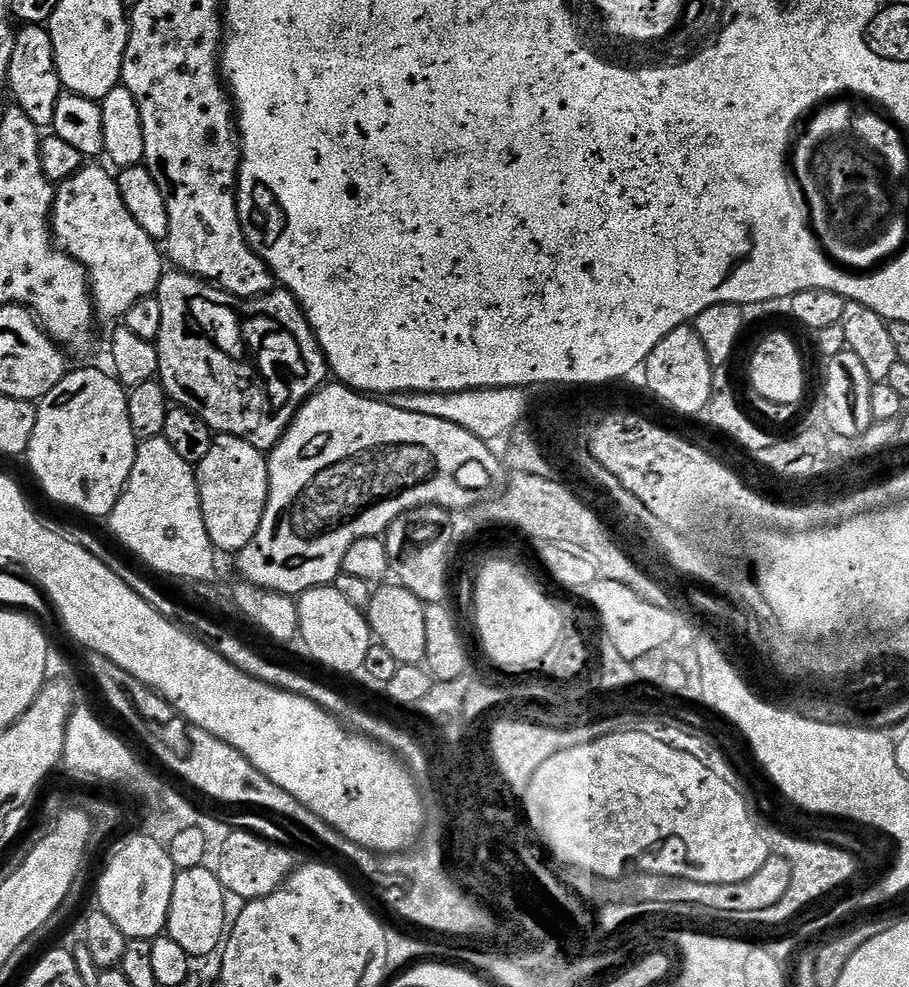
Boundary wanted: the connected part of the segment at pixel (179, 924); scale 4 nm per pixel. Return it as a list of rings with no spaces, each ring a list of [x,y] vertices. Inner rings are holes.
[[[211,867],[177,871],[174,894],[170,898],[167,936],[174,938],[174,942],[178,942],[178,946],[182,946],[182,950],[186,950],[190,957],[208,956],[212,951],[215,953],[226,939],[226,925],[230,920],[230,912],[228,916],[224,909],[224,900],[224,887]]]

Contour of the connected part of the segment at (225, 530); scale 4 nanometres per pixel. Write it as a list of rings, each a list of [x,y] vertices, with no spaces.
[[[220,434],[213,439],[210,454],[206,454],[195,469],[202,518],[206,522],[206,534],[210,534],[212,547],[221,553],[239,554],[250,538],[258,534],[258,526],[266,510],[268,461],[265,453],[242,438]]]

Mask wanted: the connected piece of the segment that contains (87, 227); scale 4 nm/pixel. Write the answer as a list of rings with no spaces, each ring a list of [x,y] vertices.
[[[92,162],[87,166],[78,169],[73,176],[59,181],[56,188],[56,201],[52,207],[52,230],[55,239],[58,241],[59,247],[63,248],[65,252],[69,252],[78,263],[88,270],[88,278],[90,281],[90,287],[92,290],[92,299],[96,305],[96,314],[101,321],[104,320],[117,320],[123,318],[132,307],[135,306],[140,300],[144,300],[151,297],[155,293],[156,289],[160,286],[160,277],[164,275],[166,271],[166,260],[158,249],[157,241],[150,238],[150,234],[146,234],[146,230],[142,230],[142,226],[138,226],[138,222],[134,222],[134,217],[131,216],[130,210],[126,210],[126,202],[122,202],[122,194],[118,190],[116,185],[116,176],[113,173],[108,173],[106,169],[99,168],[99,163]]]

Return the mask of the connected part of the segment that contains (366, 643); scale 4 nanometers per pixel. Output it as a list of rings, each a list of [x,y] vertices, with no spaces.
[[[325,586],[323,588],[311,588],[301,592],[296,600],[296,609],[300,619],[299,639],[304,639],[304,644],[308,647],[308,652],[324,668],[333,668],[336,672],[357,672],[359,673],[366,662],[366,653],[370,651],[370,646],[374,642],[372,628],[368,625],[367,615],[361,609],[350,606],[347,598],[342,598],[338,594],[335,586]]]

